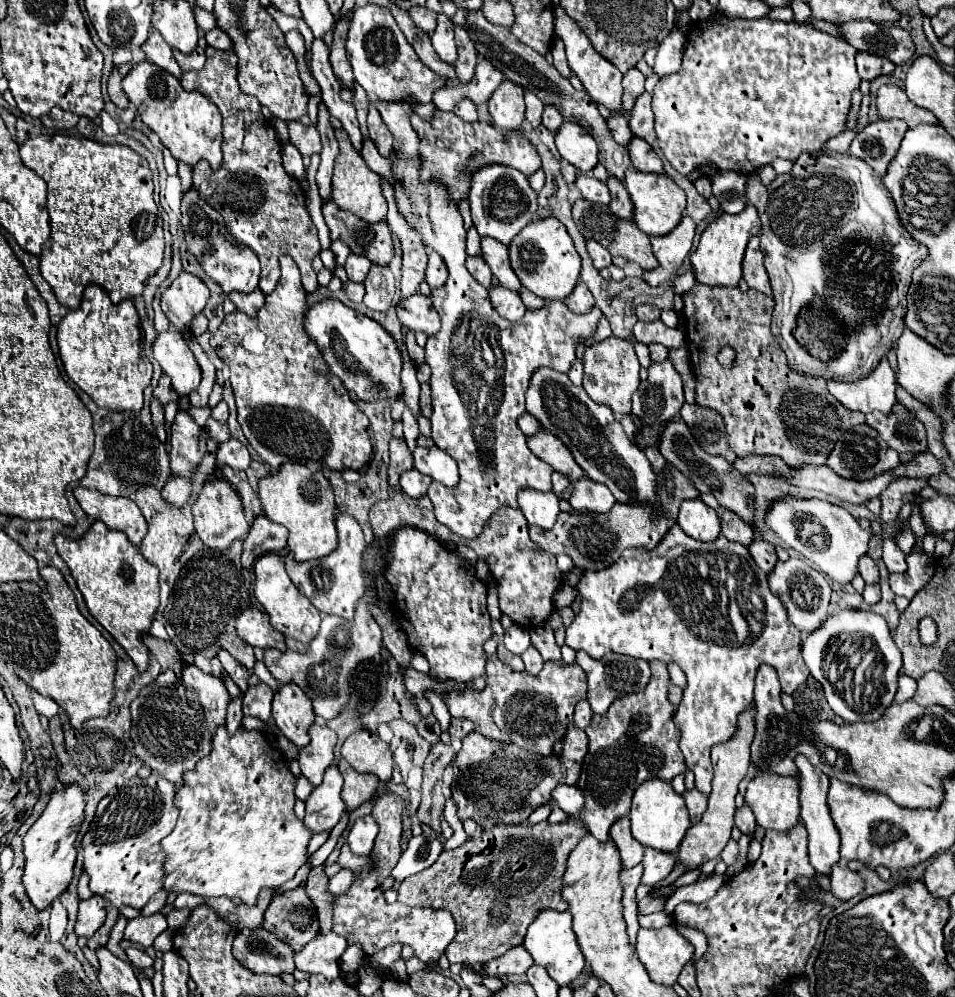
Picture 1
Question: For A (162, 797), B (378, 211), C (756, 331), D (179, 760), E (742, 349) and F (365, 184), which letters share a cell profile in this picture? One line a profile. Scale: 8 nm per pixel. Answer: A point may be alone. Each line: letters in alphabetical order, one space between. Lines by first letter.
A
B F
C E
D

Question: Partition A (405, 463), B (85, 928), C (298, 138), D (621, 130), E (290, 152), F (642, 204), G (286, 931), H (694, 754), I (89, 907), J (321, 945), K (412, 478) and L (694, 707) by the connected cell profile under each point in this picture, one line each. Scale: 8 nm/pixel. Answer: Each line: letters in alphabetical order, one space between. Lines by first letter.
A
B I
C
D
E
F
G
H L
J
K

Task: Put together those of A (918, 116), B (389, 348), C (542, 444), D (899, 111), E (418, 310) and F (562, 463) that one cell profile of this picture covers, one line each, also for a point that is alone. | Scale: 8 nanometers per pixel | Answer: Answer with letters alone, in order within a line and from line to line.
A D
B
C F
E

